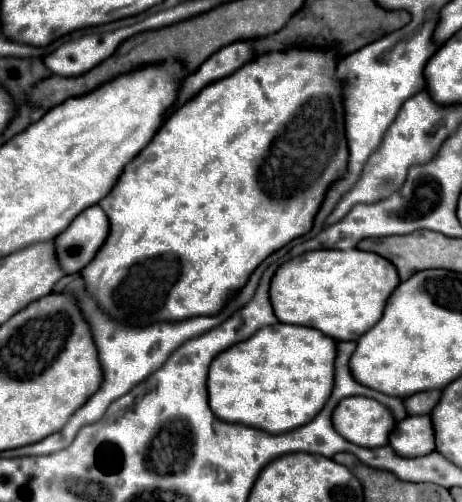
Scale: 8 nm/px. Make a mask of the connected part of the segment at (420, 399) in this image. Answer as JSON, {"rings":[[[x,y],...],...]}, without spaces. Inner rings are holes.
{"rings":[[[428,390],[428,392],[420,392],[406,398],[404,404],[406,404],[408,414],[430,414],[436,402],[440,402],[440,394],[442,390]]]}

